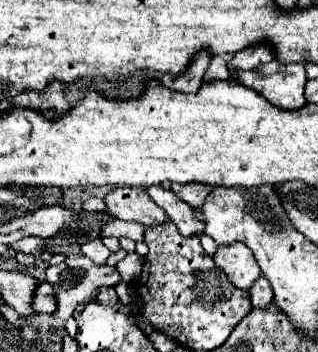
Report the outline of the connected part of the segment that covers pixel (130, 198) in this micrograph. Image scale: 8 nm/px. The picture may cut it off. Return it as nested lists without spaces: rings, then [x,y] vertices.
[[[142,187],[114,189],[104,197],[104,201],[108,211],[112,211],[116,219],[134,221],[144,227],[168,221],[168,217],[164,215],[164,209],[158,207]]]

